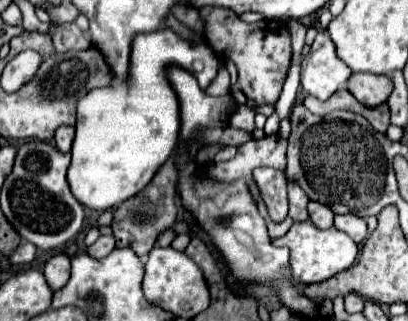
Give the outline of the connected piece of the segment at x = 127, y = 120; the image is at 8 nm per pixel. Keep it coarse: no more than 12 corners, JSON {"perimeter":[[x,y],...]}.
{"perimeter":[[139,33],[127,79],[77,103],[69,185],[89,209],[137,195],[179,141],[171,65],[205,91],[219,57]]}

